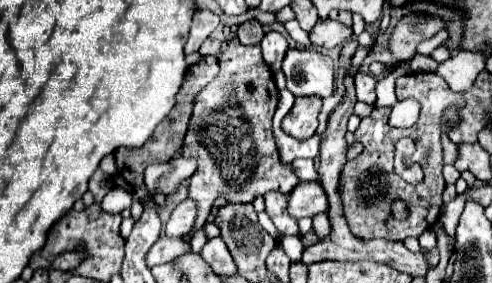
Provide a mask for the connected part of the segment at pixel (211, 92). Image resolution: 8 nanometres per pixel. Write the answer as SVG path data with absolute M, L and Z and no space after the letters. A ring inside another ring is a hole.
M233 37L227 43L227 49L219 55L221 73L215 81L211 81L199 95L197 105L189 123L189 131L181 149L183 157L197 157L197 171L189 179L189 199L197 205L197 221L193 225L193 231L185 235L187 239L193 237L195 229L199 229L213 207L213 201L217 197L225 197L231 203L251 203L257 195L263 195L267 191L281 191L291 193L291 189L299 183L295 177L291 165L281 165L277 145L271 131L271 119L279 101L279 91L273 79L271 67L263 61L261 47L259 45L241 45L237 37Z

